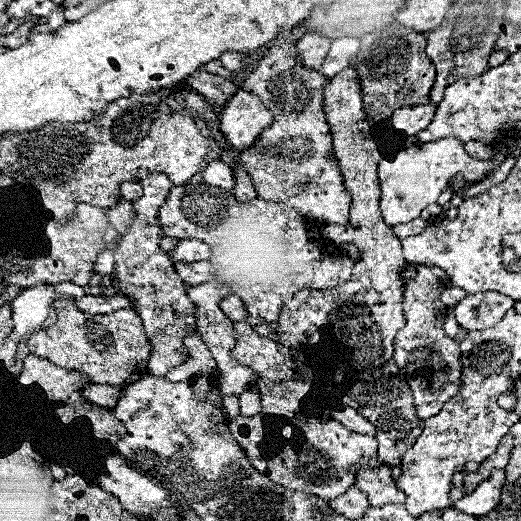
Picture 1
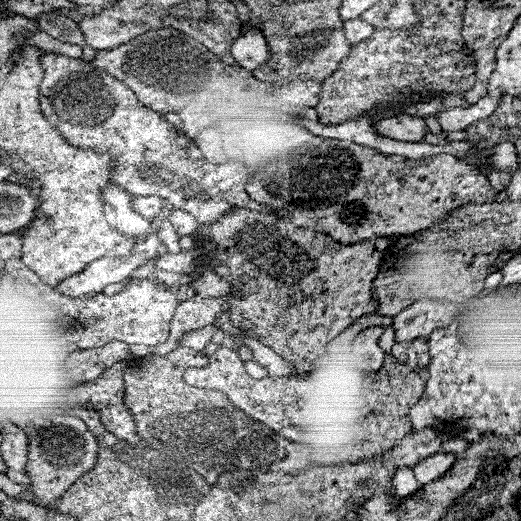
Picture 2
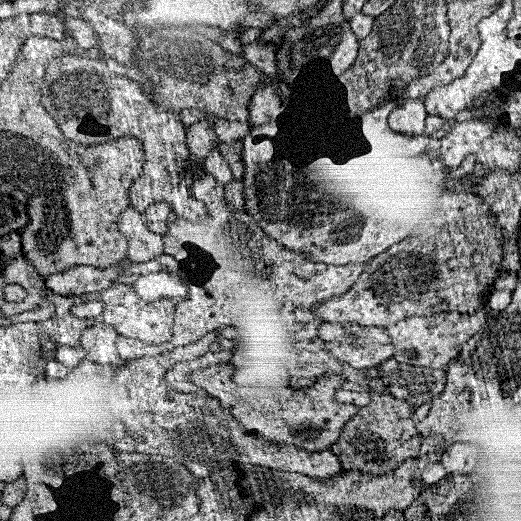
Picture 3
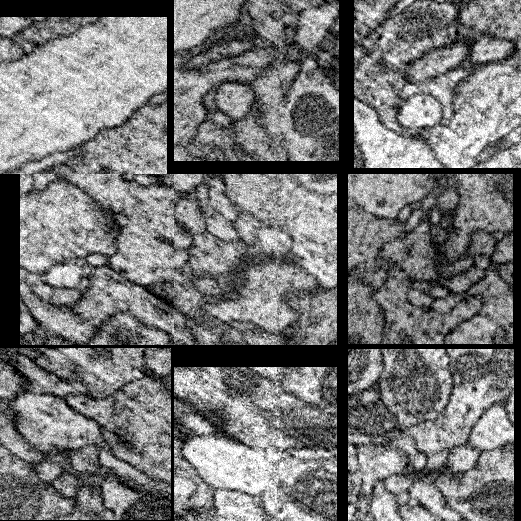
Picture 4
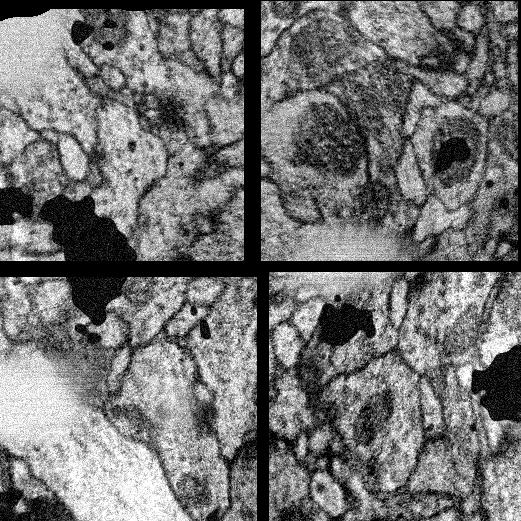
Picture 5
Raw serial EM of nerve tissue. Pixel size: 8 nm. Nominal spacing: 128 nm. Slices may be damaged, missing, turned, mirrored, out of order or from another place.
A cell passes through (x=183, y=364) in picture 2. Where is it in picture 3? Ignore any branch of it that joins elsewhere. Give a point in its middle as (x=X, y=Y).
(x=194, y=428)

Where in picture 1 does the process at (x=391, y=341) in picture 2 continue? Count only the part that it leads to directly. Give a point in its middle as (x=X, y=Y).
(x=353, y=327)

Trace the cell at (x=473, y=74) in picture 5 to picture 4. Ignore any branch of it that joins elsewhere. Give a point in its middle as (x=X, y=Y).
(x=415, y=517)

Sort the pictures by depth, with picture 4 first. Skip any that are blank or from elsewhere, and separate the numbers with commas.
4, 5, 1, 3, 2

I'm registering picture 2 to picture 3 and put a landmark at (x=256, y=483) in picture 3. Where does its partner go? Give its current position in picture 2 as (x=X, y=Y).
(x=248, y=484)

